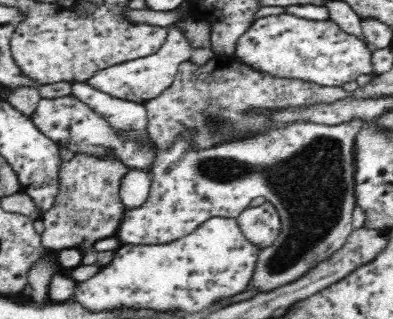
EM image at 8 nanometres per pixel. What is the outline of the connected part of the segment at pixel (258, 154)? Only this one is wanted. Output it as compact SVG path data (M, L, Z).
M83 82L74 83L72 96L99 115L109 125L109 129L137 145L145 145L153 149L151 164L147 169L149 175L149 190L143 204L124 207L121 220L117 225L114 237L121 245L165 245L180 240L192 233L209 217L231 217L240 215L250 202L256 197L264 197L278 210L281 217L281 231L276 242L261 249L256 256L255 266L247 281L247 289L254 289L256 293L270 293L274 289L294 283L310 269L326 261L332 253L346 244L353 232L351 224L352 208L356 206L353 196L353 177L355 165L353 160L353 137L366 121L354 119L340 125L320 125L306 122L292 122L274 125L261 132L248 132L243 136L232 136L227 140L220 140L213 146L198 148L194 146L194 128L184 128L166 148L158 147L150 139L148 131L148 114L144 104L116 100L108 95L88 87Z

